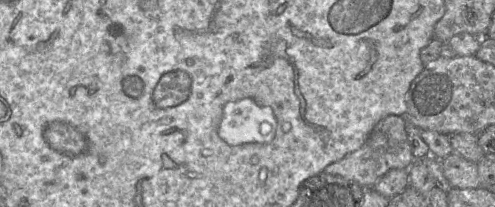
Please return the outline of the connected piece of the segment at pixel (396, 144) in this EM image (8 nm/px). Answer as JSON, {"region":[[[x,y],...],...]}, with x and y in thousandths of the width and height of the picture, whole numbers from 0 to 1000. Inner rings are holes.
{"region":[[[786,556],[756,609],[729,715],[659,802],[653,831],[713,870],[733,903],[752,903],[784,826],[824,816],[836,778],[822,647],[820,570],[816,560]]]}

